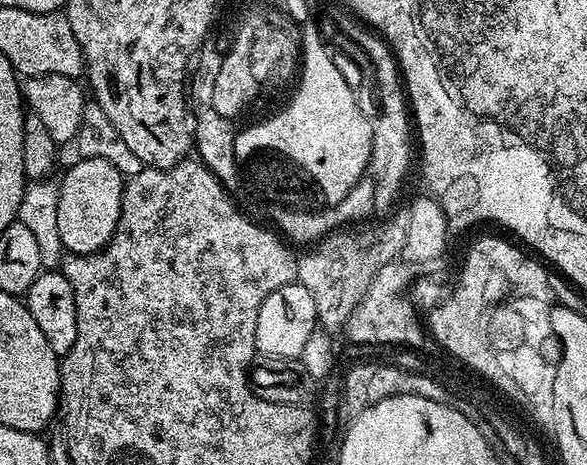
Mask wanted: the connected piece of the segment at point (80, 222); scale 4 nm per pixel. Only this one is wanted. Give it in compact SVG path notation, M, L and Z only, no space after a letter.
M79 158L63 174L63 179L58 179L59 199L57 200L58 235L67 254L96 254L98 250L107 245L117 228L117 220L121 216L121 200L125 175L117 172L109 160L96 158Z

